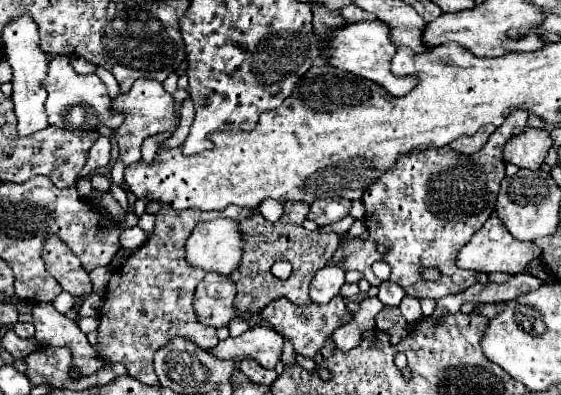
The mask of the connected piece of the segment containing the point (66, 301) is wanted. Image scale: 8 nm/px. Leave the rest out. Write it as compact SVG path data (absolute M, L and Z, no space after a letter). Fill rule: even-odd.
M65 291L53 301L53 305L55 305L55 309L57 309L59 313L67 313L67 311L73 307L73 303L75 303L75 297L71 297L71 295L65 293Z

